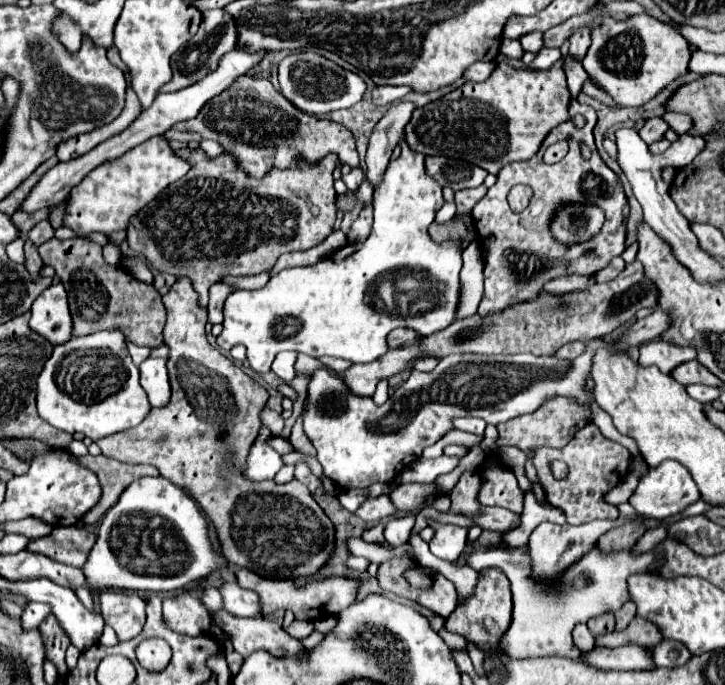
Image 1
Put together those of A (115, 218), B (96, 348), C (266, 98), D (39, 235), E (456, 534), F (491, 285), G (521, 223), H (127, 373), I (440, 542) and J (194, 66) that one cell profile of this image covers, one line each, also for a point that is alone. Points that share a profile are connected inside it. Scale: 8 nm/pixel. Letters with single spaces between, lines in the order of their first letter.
A
B H
C
D
E I
F G
J

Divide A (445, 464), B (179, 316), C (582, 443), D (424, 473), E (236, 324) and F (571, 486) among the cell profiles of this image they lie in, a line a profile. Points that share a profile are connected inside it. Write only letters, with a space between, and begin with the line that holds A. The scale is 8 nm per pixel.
A D
B
C F
E

